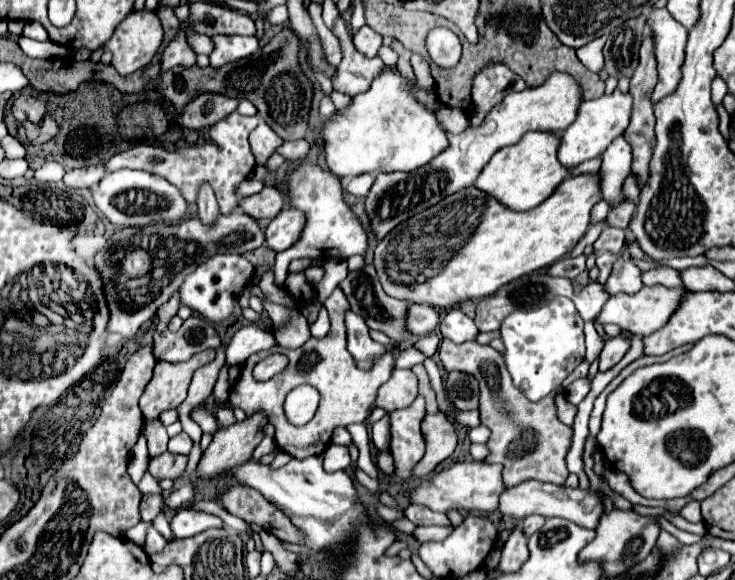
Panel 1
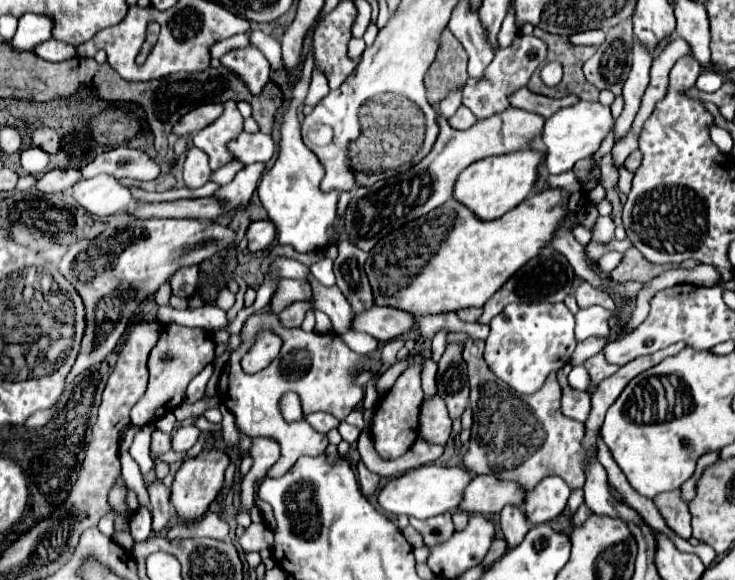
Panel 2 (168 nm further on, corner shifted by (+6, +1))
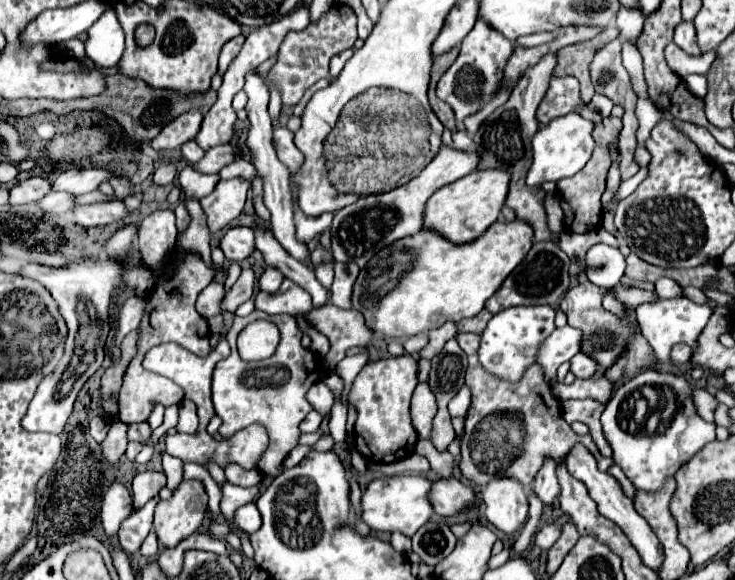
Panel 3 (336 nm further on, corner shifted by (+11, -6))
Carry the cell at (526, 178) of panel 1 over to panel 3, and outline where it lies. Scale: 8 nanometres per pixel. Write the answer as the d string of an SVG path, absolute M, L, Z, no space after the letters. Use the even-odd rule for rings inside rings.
M481 168L437 190L425 210L425 228L435 228L451 242L471 242L481 236L501 214L509 194L511 172L505 168Z

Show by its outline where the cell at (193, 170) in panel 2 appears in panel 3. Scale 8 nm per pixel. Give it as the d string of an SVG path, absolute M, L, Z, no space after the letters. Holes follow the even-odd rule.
M189 140L189 144L183 144L181 146L181 152L183 152L185 160L187 162L193 162L193 164L197 164L205 156L205 152L201 148L197 148L197 144L193 140Z

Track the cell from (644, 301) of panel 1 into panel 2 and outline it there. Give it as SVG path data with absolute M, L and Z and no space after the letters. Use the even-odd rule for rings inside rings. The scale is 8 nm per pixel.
M588 307L580 309L576 313L576 327L574 327L574 337L576 341L586 341L590 337L598 339L608 339L608 319L612 315L618 315L620 309L616 311L606 311L602 307Z

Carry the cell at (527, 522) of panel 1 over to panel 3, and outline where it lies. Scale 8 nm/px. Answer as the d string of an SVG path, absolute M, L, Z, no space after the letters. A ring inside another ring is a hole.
M547 460L543 464L543 468L539 470L539 474L535 476L535 480L531 484L531 494L535 494L545 506L553 506L553 502L559 498L561 486L559 486L555 466L551 460Z

